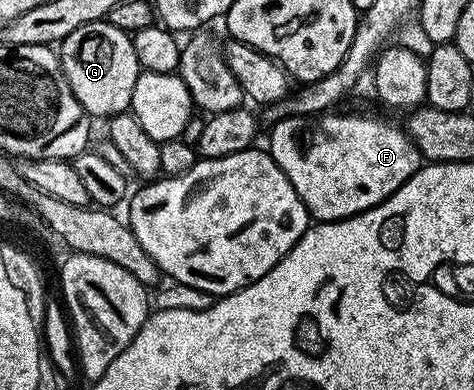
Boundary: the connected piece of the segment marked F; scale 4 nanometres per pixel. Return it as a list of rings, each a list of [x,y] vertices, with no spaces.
[[[340,112],[319,116],[293,113],[293,118],[284,118],[273,124],[272,135],[266,143],[268,153],[278,168],[282,168],[286,180],[294,184],[294,192],[298,192],[302,204],[317,223],[340,222],[364,210],[373,210],[394,191],[402,188],[410,176],[419,172],[422,165],[418,148],[403,125],[395,126],[384,118],[371,118],[368,114],[336,113]]]

